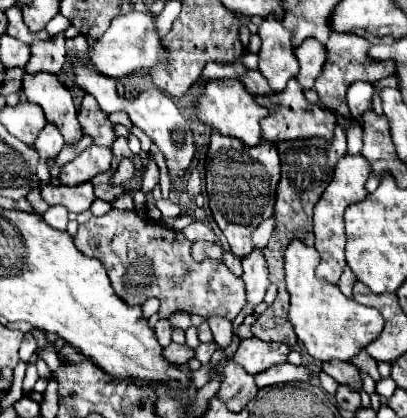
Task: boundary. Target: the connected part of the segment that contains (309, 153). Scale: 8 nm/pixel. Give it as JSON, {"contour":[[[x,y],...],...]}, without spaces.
{"contour":[[[339,126],[335,130],[331,144],[325,142],[323,138],[307,138],[307,140],[279,142],[277,150],[281,156],[281,180],[277,186],[277,204],[275,204],[277,224],[275,226],[285,228],[289,232],[289,240],[297,236],[305,244],[313,244],[313,208],[331,180],[335,162],[347,154],[345,132]]]}

